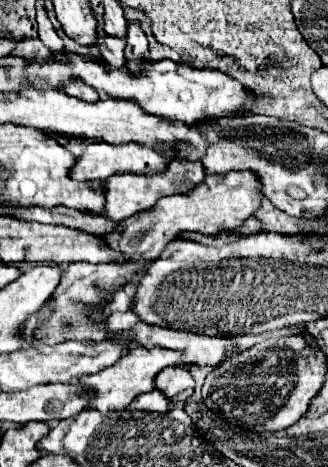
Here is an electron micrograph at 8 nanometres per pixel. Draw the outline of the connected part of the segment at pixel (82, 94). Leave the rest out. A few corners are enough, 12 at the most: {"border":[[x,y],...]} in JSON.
{"border":[[80,79],[64,85],[64,93],[96,101],[96,89]]}

